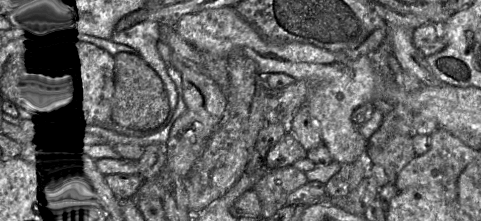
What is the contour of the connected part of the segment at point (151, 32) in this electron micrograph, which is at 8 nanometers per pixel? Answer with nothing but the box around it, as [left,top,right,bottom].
[109,20,178,110]

